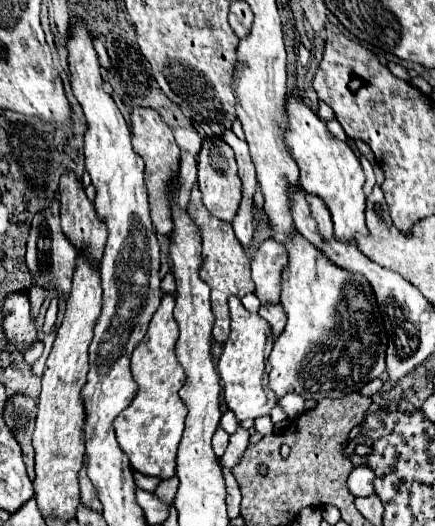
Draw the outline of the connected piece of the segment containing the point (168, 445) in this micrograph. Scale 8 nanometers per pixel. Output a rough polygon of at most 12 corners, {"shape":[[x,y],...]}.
{"shape":[[162,296],[132,352],[138,384],[114,420],[132,468],[162,480],[186,418],[174,356],[176,300]]}

